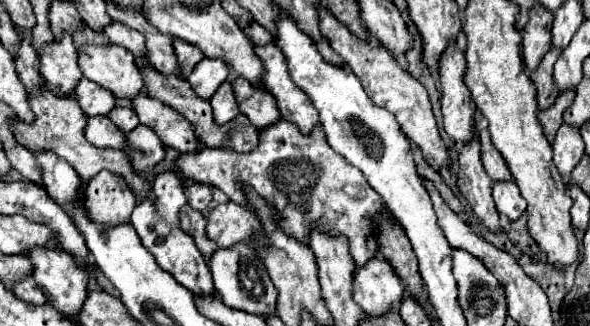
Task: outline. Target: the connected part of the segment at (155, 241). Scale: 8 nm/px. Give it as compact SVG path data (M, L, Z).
M165 172L155 176L151 186L151 198L145 198L141 204L135 206L135 212L131 214L131 224L139 232L139 238L143 240L143 246L155 256L159 266L173 274L173 278L183 284L187 290L191 290L195 296L205 298L215 292L211 272L207 268L205 258L195 246L195 240L179 228L179 216L181 206L185 206L185 194L183 194L183 182L177 178L175 172Z

